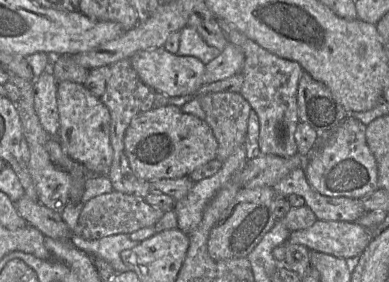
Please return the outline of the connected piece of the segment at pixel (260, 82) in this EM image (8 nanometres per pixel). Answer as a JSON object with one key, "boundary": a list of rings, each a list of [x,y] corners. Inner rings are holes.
{"boundary":[[[217,20],[228,41],[240,47],[245,55],[241,71],[244,82],[240,93],[248,101],[259,119],[260,132],[257,152],[283,158],[294,156],[298,152],[295,132],[300,122],[297,91],[299,80],[304,71],[303,68],[295,61],[281,58],[264,49],[225,20]]]}

